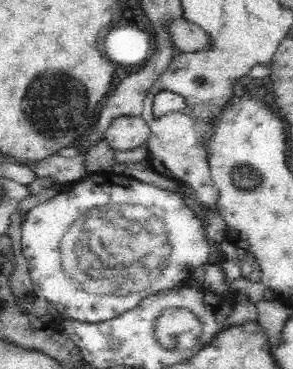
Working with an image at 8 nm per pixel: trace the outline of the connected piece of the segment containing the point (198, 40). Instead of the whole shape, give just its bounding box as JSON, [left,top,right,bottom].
[167,17,212,53]

